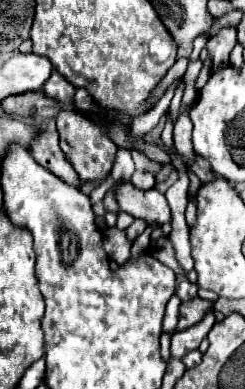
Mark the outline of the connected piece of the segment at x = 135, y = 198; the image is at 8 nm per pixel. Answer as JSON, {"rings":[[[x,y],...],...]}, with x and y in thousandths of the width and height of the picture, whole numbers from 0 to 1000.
{"rings":[[[486,468],[469,473],[469,514],[486,524],[486,540],[527,545],[543,560],[600,566],[600,576],[673,576],[698,566],[682,514],[633,483],[567,488],[535,468]]]}

